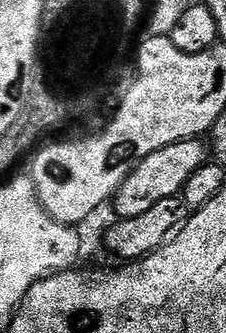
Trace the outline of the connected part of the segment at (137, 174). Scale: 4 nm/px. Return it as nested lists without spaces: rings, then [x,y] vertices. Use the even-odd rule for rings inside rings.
[[[201,137],[185,138],[176,144],[168,144],[168,148],[160,148],[144,160],[140,160],[132,168],[132,172],[120,184],[120,188],[115,192],[112,199],[115,215],[118,218],[131,218],[140,216],[140,212],[148,212],[160,200],[177,198],[181,195],[183,188],[188,184],[188,176],[196,172],[208,161],[208,146]]]

